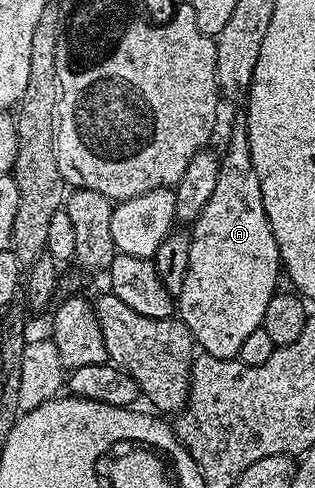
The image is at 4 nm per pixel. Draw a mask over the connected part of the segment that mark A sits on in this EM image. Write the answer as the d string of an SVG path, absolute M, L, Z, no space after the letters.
M234 121L232 136L220 159L217 185L210 201L191 227L190 261L182 290L176 298L179 319L191 330L193 341L208 356L235 359L247 335L263 325L270 298L278 290L278 274L281 275L280 248L270 229L265 204L262 202L261 180L253 169L249 150L247 121Z

